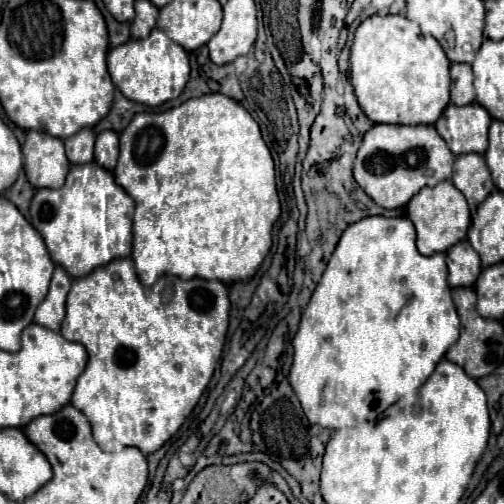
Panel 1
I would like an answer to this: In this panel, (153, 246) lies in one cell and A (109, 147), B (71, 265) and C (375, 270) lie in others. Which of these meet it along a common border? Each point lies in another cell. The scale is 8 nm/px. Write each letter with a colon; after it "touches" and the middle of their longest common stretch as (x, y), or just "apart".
A: touches (118, 152)
B: touches (134, 208)
C: apart

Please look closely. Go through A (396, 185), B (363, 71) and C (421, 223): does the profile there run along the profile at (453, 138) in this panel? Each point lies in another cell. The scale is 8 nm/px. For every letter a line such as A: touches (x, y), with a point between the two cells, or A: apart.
A: touches (443, 140)
B: touches (440, 114)
C: apart

